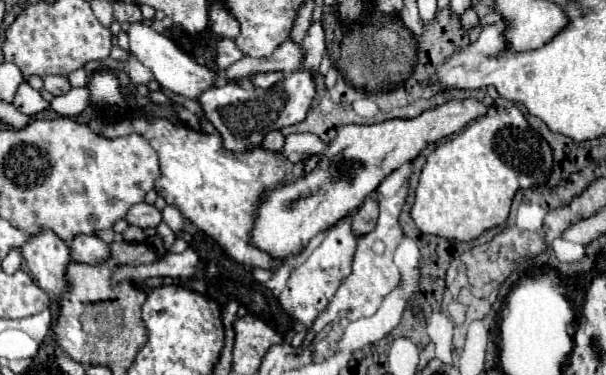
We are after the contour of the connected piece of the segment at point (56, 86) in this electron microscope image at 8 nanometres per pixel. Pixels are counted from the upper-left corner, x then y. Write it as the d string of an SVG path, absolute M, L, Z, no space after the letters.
M50 74L50 76L44 76L44 88L46 88L52 96L62 96L62 94L66 94L72 86L70 86L70 80L68 80L66 76Z

